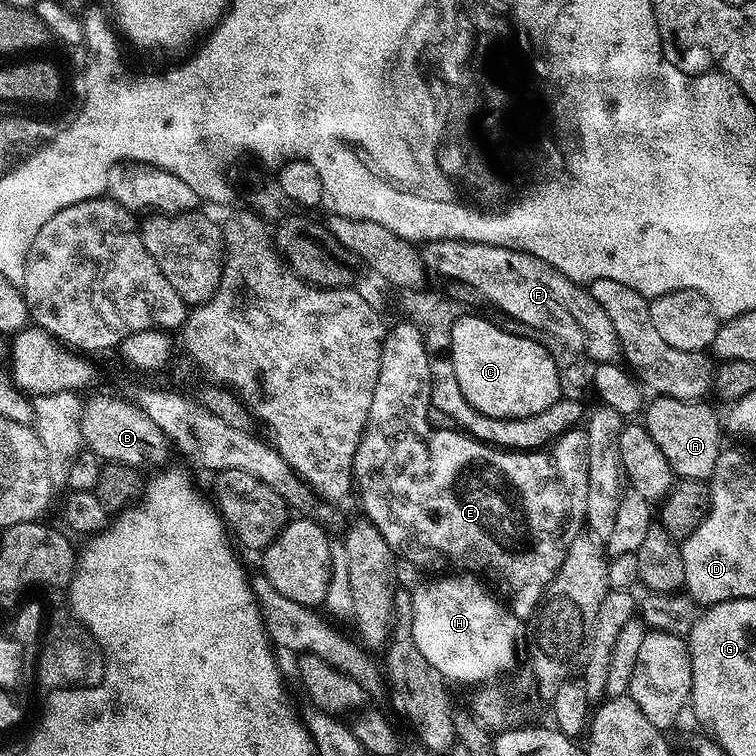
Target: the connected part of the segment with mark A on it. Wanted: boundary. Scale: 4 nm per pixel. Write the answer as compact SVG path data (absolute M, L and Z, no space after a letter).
M657 395L647 401L642 412L642 423L648 429L650 438L654 438L654 442L658 442L658 450L662 450L662 454L666 456L666 462L670 464L673 473L680 480L707 481L711 477L722 451L722 444L720 444L722 424L721 421L720 424L716 421L716 416L712 413L708 402L679 401L678 398Z

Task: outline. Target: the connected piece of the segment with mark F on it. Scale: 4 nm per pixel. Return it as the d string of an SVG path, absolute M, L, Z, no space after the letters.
M425 240L419 245L418 251L420 253L420 261L424 264L425 269L429 273L437 272L440 276L445 276L445 281L457 280L458 282L466 282L467 285L474 286L475 289L479 289L479 293L482 294L483 298L487 300L489 305L496 308L501 308L508 316L513 316L516 320L521 320L528 328L540 328L544 327L543 330L547 335L558 338L566 346L570 346L570 350L574 350L578 354L582 354L586 358L596 361L597 364L611 364L621 355L620 344L615 336L614 326L611 325L610 318L607 317L606 312L602 307L589 295L587 291L581 285L577 284L576 281L566 278L560 272L554 270L548 264L543 264L540 260L536 260L535 257L530 253L519 252L514 249L499 248L494 245L484 245L478 242L466 242L465 240Z

